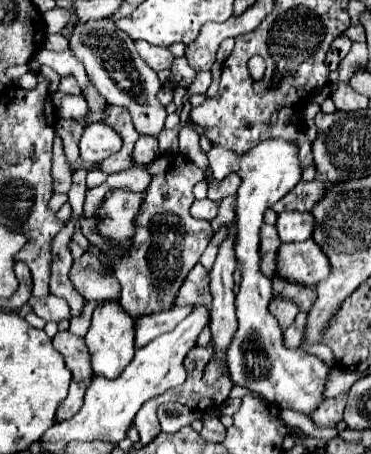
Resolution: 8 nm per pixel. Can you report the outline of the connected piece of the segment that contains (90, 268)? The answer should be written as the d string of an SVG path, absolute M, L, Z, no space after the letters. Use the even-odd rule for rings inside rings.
M86 251L78 261L74 261L70 281L86 301L120 299L120 281L116 281L112 273L104 273L100 255L92 251Z

